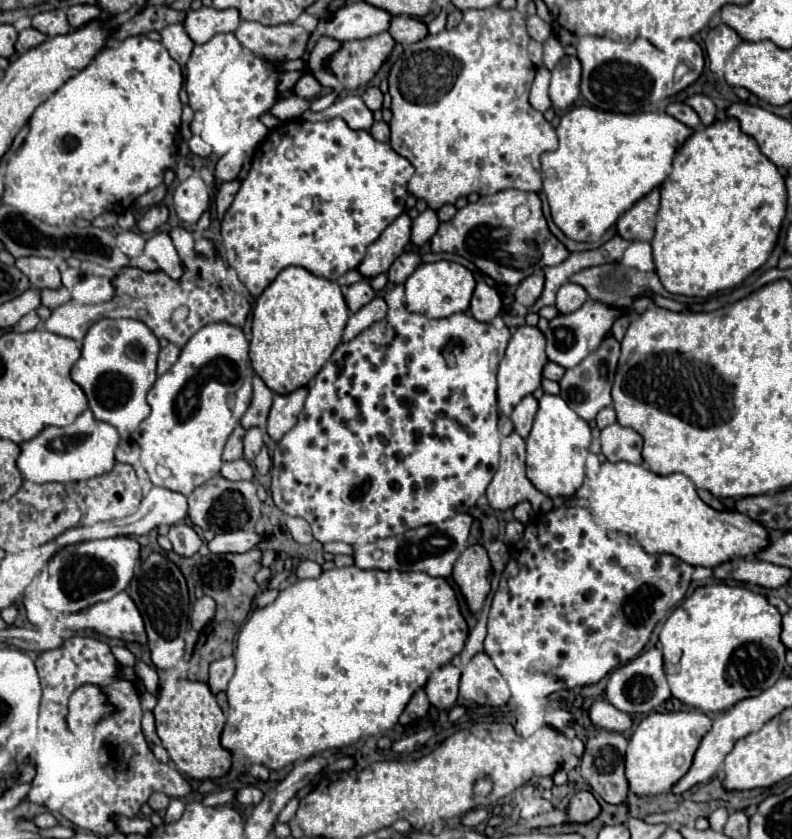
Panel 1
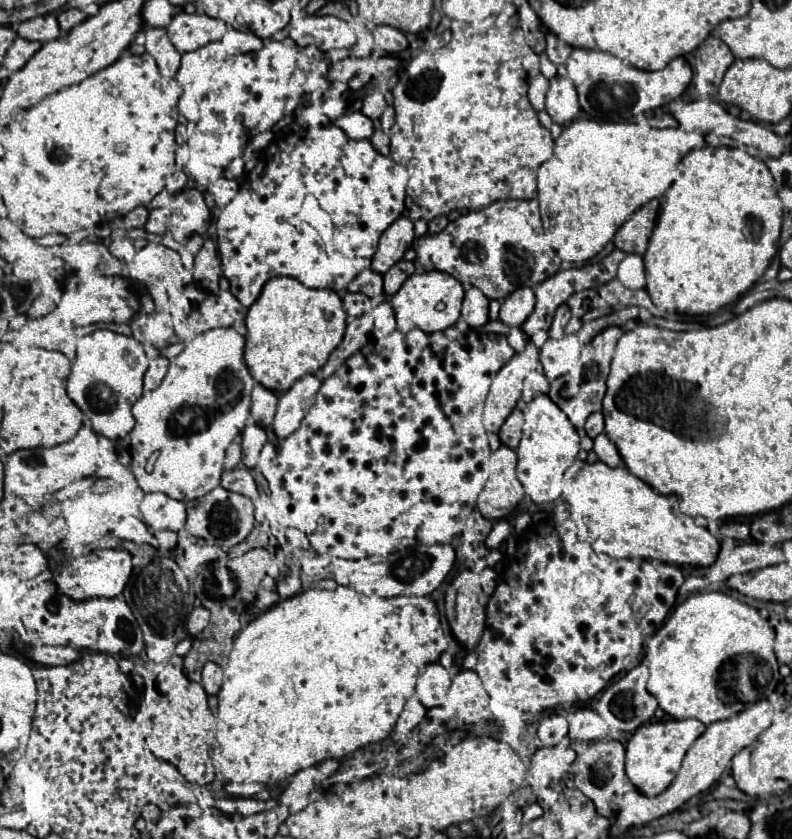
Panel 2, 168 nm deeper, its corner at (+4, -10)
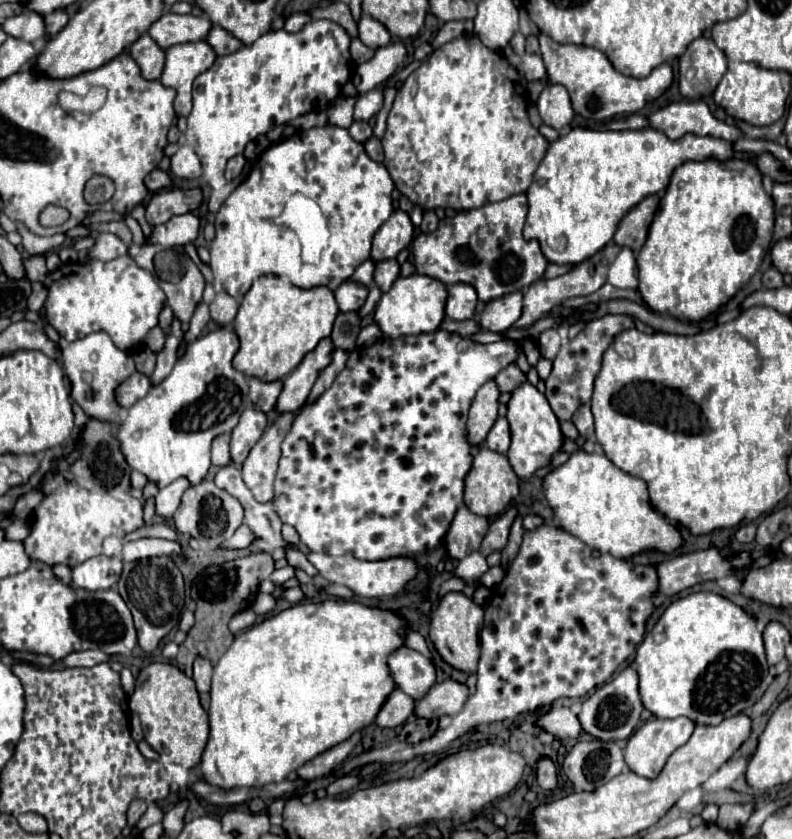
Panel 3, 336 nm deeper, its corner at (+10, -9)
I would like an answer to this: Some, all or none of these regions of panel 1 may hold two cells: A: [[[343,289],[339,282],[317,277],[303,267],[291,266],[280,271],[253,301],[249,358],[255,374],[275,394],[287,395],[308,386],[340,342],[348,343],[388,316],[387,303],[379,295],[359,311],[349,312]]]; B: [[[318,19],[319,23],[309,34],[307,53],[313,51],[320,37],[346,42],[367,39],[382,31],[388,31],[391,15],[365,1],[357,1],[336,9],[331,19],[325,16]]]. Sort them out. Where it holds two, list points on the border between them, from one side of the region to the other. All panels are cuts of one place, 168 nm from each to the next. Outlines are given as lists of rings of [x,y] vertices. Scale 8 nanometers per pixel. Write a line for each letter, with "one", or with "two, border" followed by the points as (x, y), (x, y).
A: two, border (350, 312), (342, 330), (342, 341)
B: one

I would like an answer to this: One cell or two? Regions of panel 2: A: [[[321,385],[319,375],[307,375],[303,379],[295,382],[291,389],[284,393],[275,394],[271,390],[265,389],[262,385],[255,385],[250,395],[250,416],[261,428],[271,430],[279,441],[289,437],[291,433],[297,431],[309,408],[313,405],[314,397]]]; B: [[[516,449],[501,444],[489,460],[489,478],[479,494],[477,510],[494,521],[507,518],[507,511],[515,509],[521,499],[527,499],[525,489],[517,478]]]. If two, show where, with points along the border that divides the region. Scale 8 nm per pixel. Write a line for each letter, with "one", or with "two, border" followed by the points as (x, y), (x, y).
A: two, border (278, 394), (277, 404), (269, 429)
B: one

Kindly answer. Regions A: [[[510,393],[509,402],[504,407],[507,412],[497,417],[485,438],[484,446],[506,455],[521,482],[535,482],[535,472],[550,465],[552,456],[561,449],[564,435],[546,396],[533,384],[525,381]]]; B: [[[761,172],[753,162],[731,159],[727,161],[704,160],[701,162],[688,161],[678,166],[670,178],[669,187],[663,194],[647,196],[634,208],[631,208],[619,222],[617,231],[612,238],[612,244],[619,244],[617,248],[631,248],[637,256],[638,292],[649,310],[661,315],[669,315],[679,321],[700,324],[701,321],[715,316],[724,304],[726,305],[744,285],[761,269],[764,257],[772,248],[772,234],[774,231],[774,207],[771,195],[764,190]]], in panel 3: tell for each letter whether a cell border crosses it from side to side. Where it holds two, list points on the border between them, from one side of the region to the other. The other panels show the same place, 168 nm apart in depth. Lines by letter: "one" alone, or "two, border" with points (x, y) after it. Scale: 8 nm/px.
A: two, border (504, 415), (510, 432), (510, 443), (506, 455)
B: two, border (661, 194), (659, 205), (646, 235), (646, 240), (638, 251), (638, 255)

